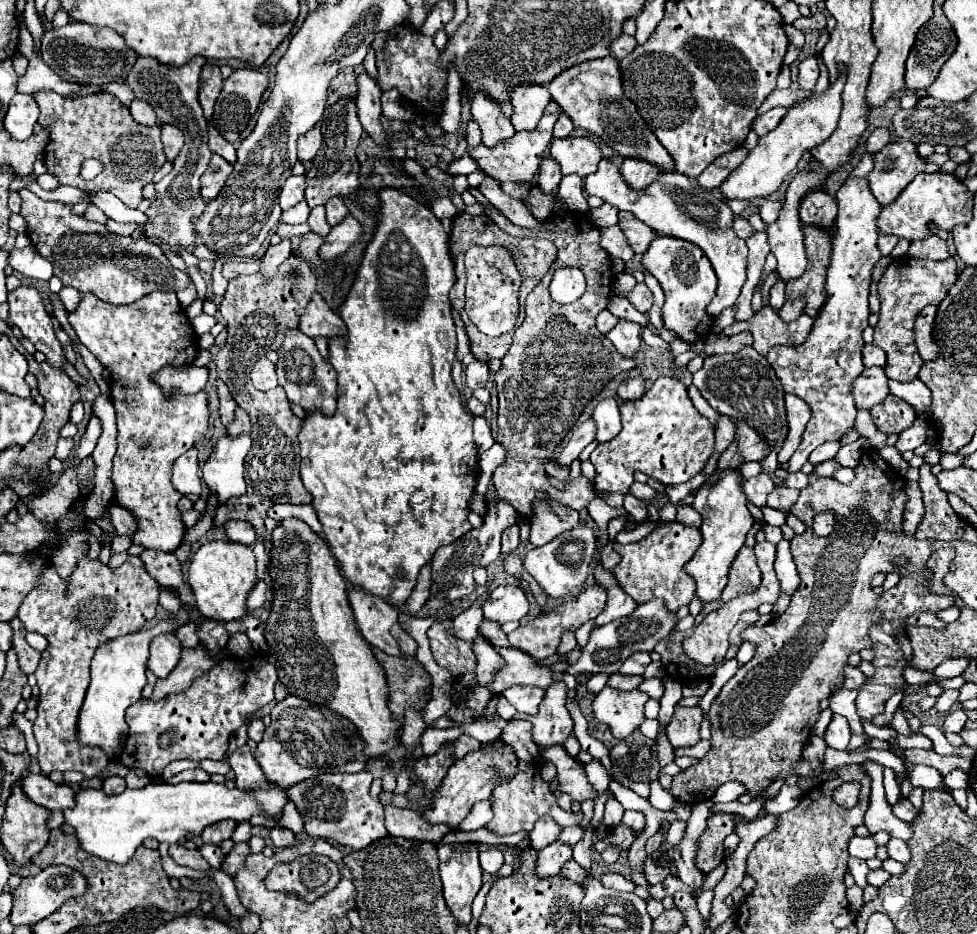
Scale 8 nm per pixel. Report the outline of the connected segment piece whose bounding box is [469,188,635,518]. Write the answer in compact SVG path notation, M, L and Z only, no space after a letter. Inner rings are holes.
M471 188L469 192L479 204L485 206L483 214L495 220L503 232L519 238L547 238L557 246L557 260L527 296L527 316L515 330L513 344L501 360L501 370L495 374L499 392L497 442L507 450L507 460L495 470L493 484L525 518L531 518L531 500L535 498L537 490L545 490L573 510L583 510L595 498L591 482L581 478L575 484L569 484L569 488L563 492L555 490L547 480L543 462L551 458L567 430L571 430L577 422L581 410L599 394L599 390L603 390L603 386L617 374L635 368L635 360L621 356L595 328L595 318L607 308L607 300L611 298L615 284L609 254L599 244L601 230L589 222L587 214L571 210L563 210L549 218L555 224L555 230L521 228L511 224L497 208L493 208L479 188ZM565 266L577 266L585 274L587 290L571 304L555 304L555 300L549 296L549 282L553 272Z

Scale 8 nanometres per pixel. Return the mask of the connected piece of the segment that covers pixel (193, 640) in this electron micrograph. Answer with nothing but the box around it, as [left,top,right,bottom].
[176,622,199,648]

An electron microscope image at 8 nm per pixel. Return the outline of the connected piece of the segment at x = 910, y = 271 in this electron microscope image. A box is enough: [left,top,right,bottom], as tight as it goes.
[873,256,959,382]

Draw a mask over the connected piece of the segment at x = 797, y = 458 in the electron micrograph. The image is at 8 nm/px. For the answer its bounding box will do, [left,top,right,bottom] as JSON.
[767,176,881,472]

